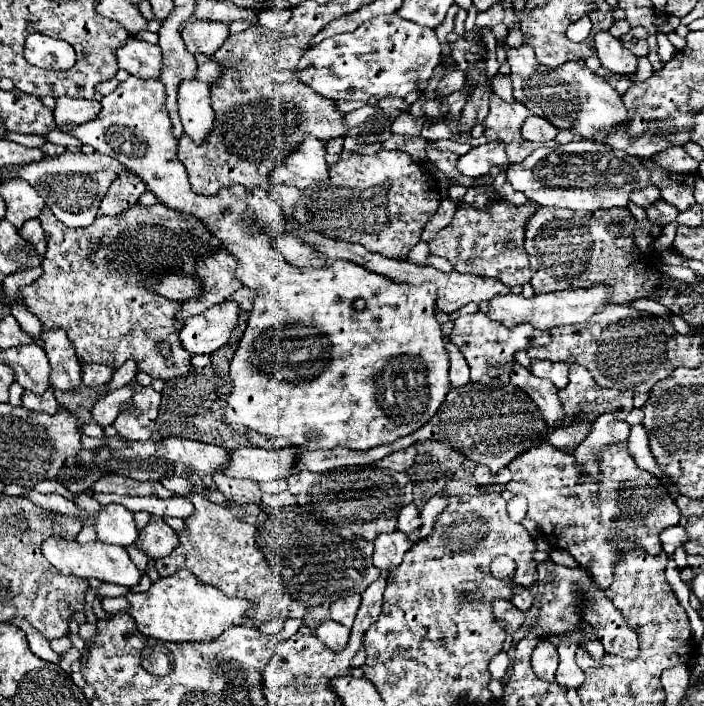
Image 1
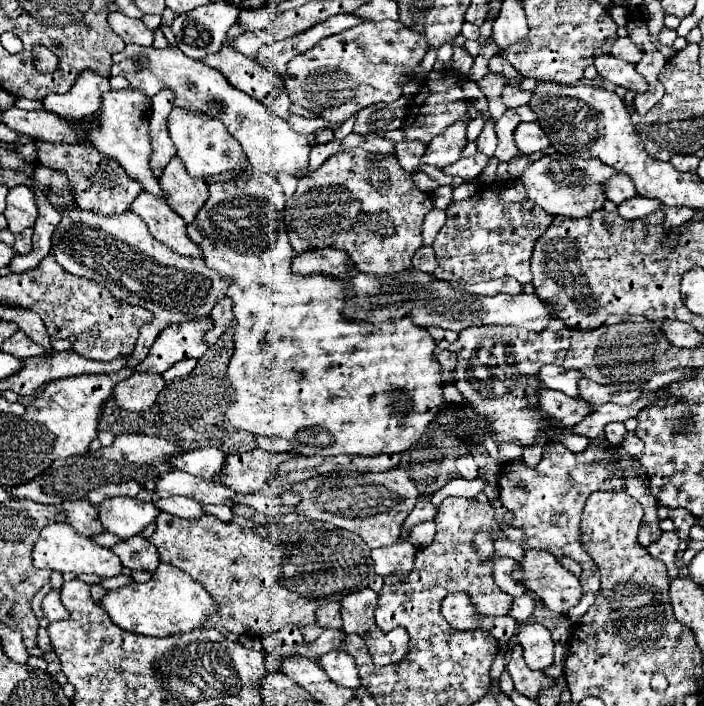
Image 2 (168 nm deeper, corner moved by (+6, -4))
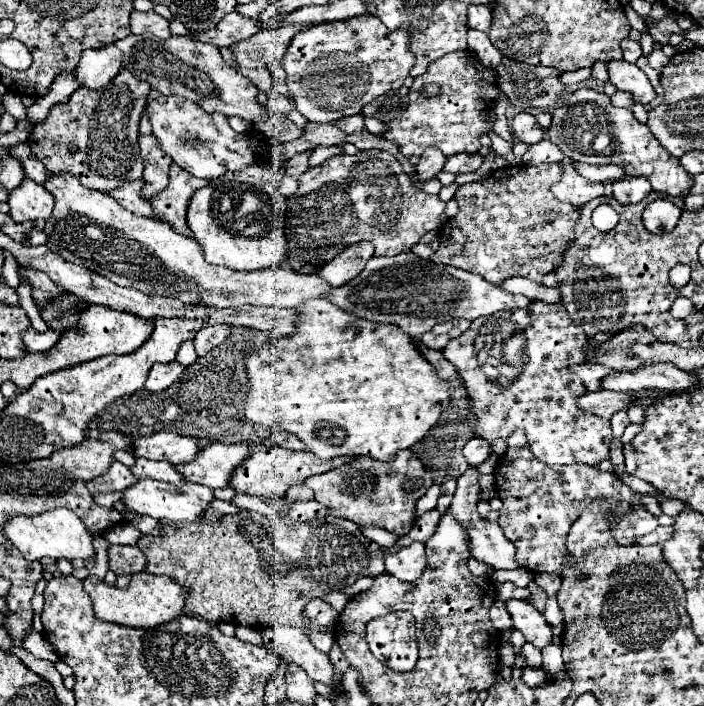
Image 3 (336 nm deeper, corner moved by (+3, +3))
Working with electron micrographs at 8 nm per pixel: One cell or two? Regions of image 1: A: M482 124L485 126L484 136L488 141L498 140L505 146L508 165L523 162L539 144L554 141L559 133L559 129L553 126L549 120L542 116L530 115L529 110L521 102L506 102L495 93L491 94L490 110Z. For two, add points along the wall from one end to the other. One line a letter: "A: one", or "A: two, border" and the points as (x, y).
A: two, border (529, 114), (520, 125), (520, 134), (530, 142), (538, 144)

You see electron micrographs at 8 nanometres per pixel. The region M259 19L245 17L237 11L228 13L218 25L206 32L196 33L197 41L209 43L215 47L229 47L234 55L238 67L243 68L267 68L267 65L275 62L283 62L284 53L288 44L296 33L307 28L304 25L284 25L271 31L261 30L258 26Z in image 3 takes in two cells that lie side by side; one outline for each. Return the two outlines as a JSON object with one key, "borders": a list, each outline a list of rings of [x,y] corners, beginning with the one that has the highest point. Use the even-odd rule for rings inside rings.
{"borders":[[[[232,11],[222,17],[216,27],[206,30],[206,32],[196,33],[195,36],[201,43],[230,48],[233,43],[253,37],[255,33],[258,33],[260,30],[258,22],[259,19],[245,17],[237,11]]],[[[284,25],[271,31],[258,30],[253,37],[230,45],[238,67],[267,68],[275,62],[283,62],[288,44],[296,33],[306,29],[304,25]]]]}

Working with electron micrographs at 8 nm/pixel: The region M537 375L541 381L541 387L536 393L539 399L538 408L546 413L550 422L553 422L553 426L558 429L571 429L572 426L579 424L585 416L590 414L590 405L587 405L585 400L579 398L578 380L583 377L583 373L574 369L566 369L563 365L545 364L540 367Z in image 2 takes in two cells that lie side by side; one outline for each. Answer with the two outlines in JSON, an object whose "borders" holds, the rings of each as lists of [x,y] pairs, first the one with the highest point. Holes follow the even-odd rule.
{"borders":[[[[545,364],[540,367],[537,375],[542,387],[579,397],[578,380],[583,377],[583,373],[578,370],[566,369],[563,365]]],[[[540,387],[536,393],[538,408],[549,417],[558,429],[572,428],[591,412],[590,405],[579,397],[567,396],[558,390]]]]}

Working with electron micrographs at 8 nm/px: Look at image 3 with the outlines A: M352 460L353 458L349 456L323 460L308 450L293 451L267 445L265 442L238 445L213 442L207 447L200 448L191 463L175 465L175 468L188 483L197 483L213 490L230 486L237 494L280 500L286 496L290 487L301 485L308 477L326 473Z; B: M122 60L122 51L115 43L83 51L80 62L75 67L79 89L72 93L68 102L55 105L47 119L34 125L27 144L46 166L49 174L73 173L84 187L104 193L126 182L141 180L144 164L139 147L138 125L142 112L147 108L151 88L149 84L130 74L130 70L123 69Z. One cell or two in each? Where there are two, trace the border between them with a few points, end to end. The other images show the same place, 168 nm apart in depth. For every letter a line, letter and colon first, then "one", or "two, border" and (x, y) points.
A: two, border (247, 443), (249, 448), (248, 455), (233, 470), (229, 477), (229, 485)
B: two, border (122, 67), (103, 87), (93, 89), (80, 85)

